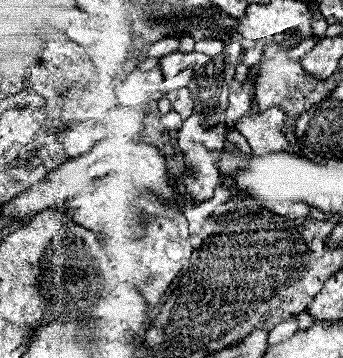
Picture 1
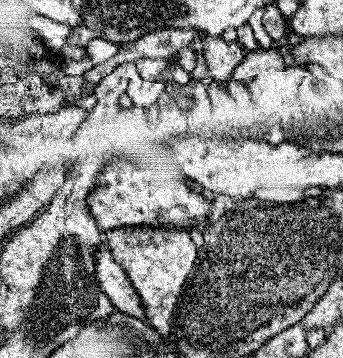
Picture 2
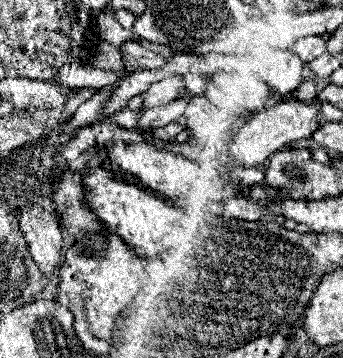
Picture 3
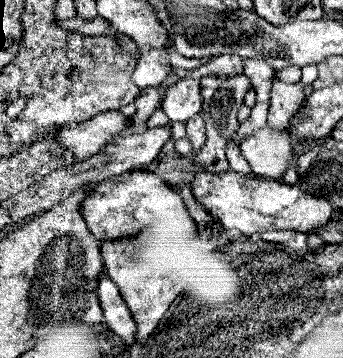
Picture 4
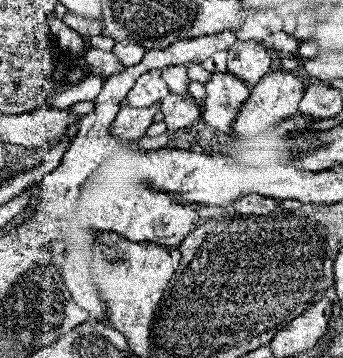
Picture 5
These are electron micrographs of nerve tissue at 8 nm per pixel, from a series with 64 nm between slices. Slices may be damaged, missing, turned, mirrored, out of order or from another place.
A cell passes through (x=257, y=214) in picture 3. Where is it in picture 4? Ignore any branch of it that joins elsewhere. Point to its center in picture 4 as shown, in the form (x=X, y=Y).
(x=295, y=241)

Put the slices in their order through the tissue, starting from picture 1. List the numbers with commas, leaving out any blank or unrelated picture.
1, 4, 2, 5, 3

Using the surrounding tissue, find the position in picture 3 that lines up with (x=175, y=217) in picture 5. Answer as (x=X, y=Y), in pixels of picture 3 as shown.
(x=164, y=224)

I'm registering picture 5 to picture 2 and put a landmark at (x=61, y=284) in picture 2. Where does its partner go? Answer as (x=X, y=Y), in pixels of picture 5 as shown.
(x=38, y=288)

